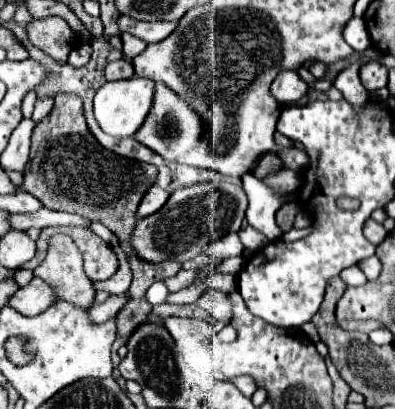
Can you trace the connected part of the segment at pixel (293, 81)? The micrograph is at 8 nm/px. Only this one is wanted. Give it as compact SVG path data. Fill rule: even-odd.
M281 71L271 83L271 93L281 105L299 101L307 91L309 85L295 71Z

